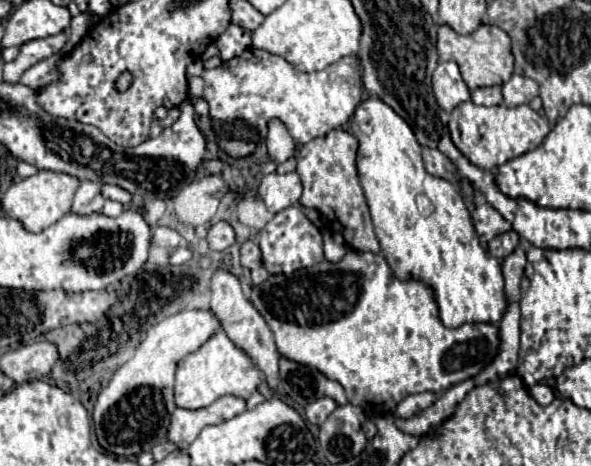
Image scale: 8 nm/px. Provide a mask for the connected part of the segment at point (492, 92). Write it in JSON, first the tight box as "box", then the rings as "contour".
{"box":[472,86,502,106],"contour":[[[488,86],[488,88],[476,88],[472,92],[472,102],[480,106],[496,106],[502,104],[502,88],[500,86]]]}

